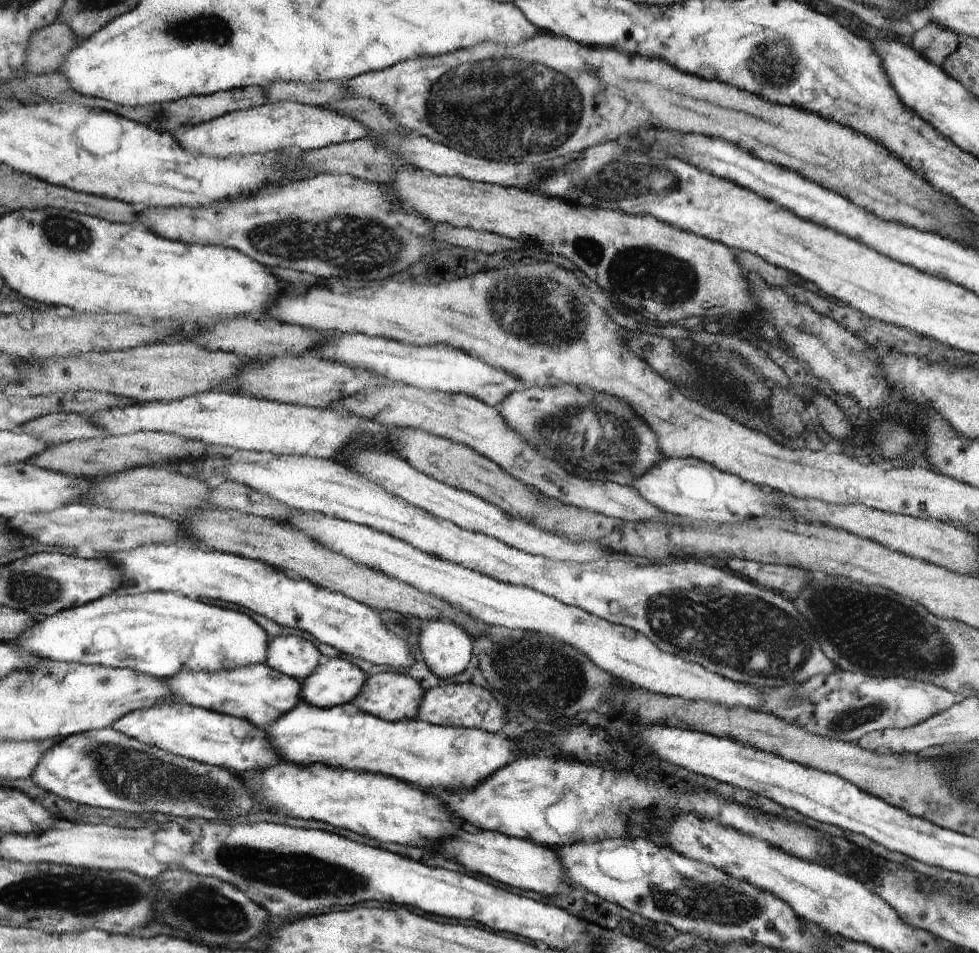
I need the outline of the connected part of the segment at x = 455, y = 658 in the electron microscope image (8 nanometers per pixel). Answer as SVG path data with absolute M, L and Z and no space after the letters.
M435 620L425 622L419 634L420 658L425 660L428 668L434 672L440 679L455 677L456 674L462 674L474 655L474 641L472 636L457 625L454 621Z

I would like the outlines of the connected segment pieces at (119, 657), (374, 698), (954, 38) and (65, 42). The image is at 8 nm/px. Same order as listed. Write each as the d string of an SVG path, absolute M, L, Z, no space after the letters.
M152 591L133 595L112 593L86 606L68 609L37 620L27 633L12 644L20 645L43 659L120 667L148 673L161 679L171 679L183 673L185 669L219 673L225 668L235 669L258 663L265 664L267 652L270 650L268 634L250 618L250 615L206 604L174 591Z
M385 672L369 676L367 683L364 683L363 690L350 702L355 704L358 709L372 713L372 716L380 717L385 721L396 722L418 719L419 708L422 707L425 694L425 690L413 677Z
M929 22L913 34L911 43L917 53L941 68L946 58L962 44L962 38L951 30Z
M61 21L36 31L29 49L26 72L45 75L60 71L69 54L84 42L80 42L78 37L68 23Z

